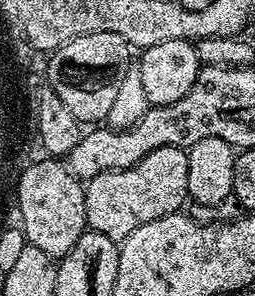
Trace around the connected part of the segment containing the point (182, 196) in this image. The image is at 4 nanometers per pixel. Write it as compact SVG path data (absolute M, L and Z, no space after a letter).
M174 146L150 150L142 162L126 170L110 170L98 174L84 184L87 227L98 234L106 234L106 238L122 242L130 238L138 226L146 226L146 222L158 222L158 218L177 215L190 200L189 178L187 151Z

